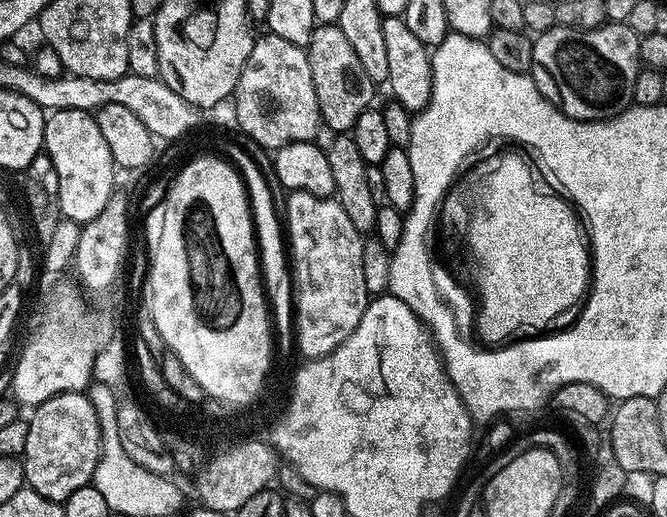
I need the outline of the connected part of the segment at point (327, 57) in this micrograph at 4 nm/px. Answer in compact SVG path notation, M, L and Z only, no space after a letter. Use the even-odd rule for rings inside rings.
M321 24L312 30L312 37L306 46L310 62L310 78L314 78L314 94L318 98L320 119L328 124L336 134L351 133L354 122L358 122L358 114L373 103L374 85L367 76L358 59L358 54L350 46L346 34L334 24Z

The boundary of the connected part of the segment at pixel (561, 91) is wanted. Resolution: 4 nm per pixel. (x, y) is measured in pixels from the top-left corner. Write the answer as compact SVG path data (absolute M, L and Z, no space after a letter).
M605 22L598 28L552 27L533 39L534 65L530 75L538 90L551 104L575 120L610 120L634 104L634 82L638 82L640 36L627 22Z

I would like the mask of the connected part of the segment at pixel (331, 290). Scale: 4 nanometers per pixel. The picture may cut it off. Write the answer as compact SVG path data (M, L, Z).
M293 192L287 198L286 244L290 249L290 271L294 289L294 341L300 347L300 356L318 358L319 354L328 351L332 345L346 342L346 338L354 334L358 322L362 322L362 314L368 308L370 295L362 272L365 241L354 222L350 222L346 210L342 210L339 200L305 192Z

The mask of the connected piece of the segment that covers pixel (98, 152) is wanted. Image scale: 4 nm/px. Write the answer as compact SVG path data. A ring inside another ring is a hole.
M82 110L53 111L44 121L43 151L52 159L58 174L61 217L81 226L98 218L98 214L102 214L102 206L106 206L113 192L117 191L118 169L112 161L110 146L106 146L106 138L102 138L102 130L98 130L95 115Z

